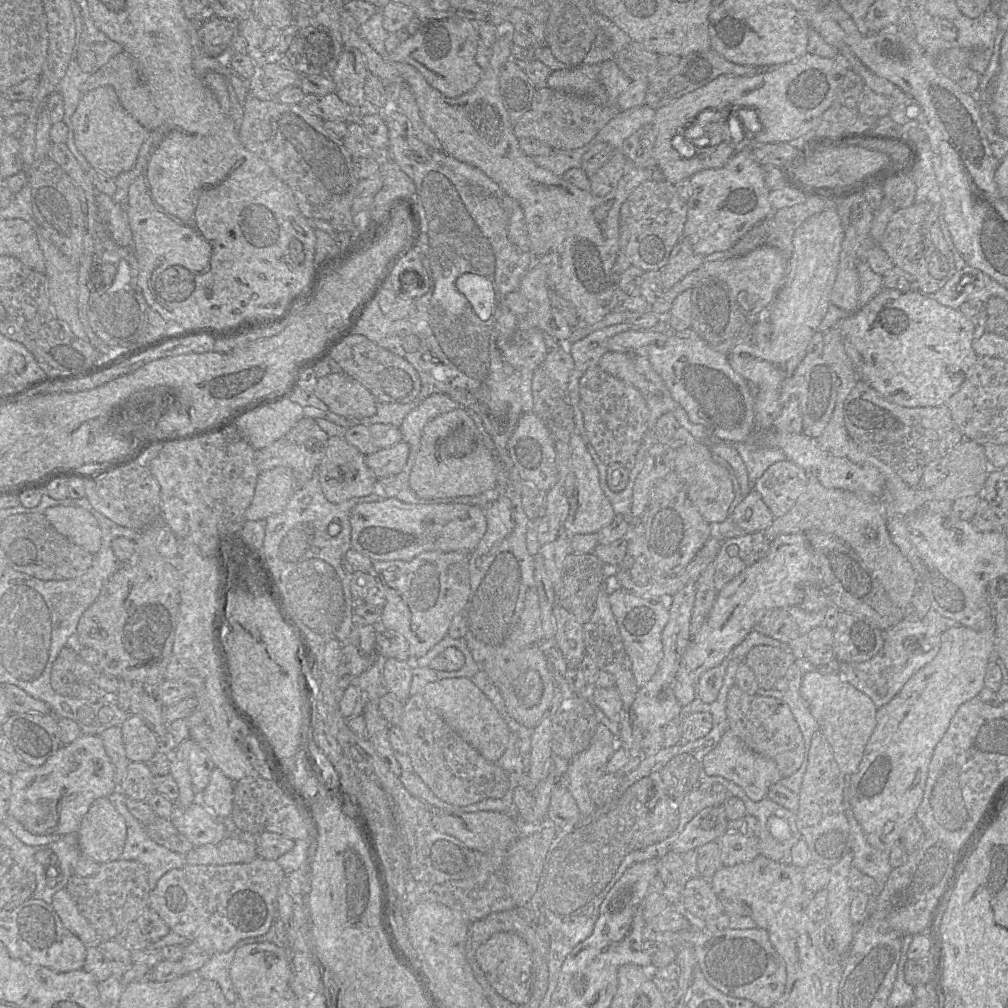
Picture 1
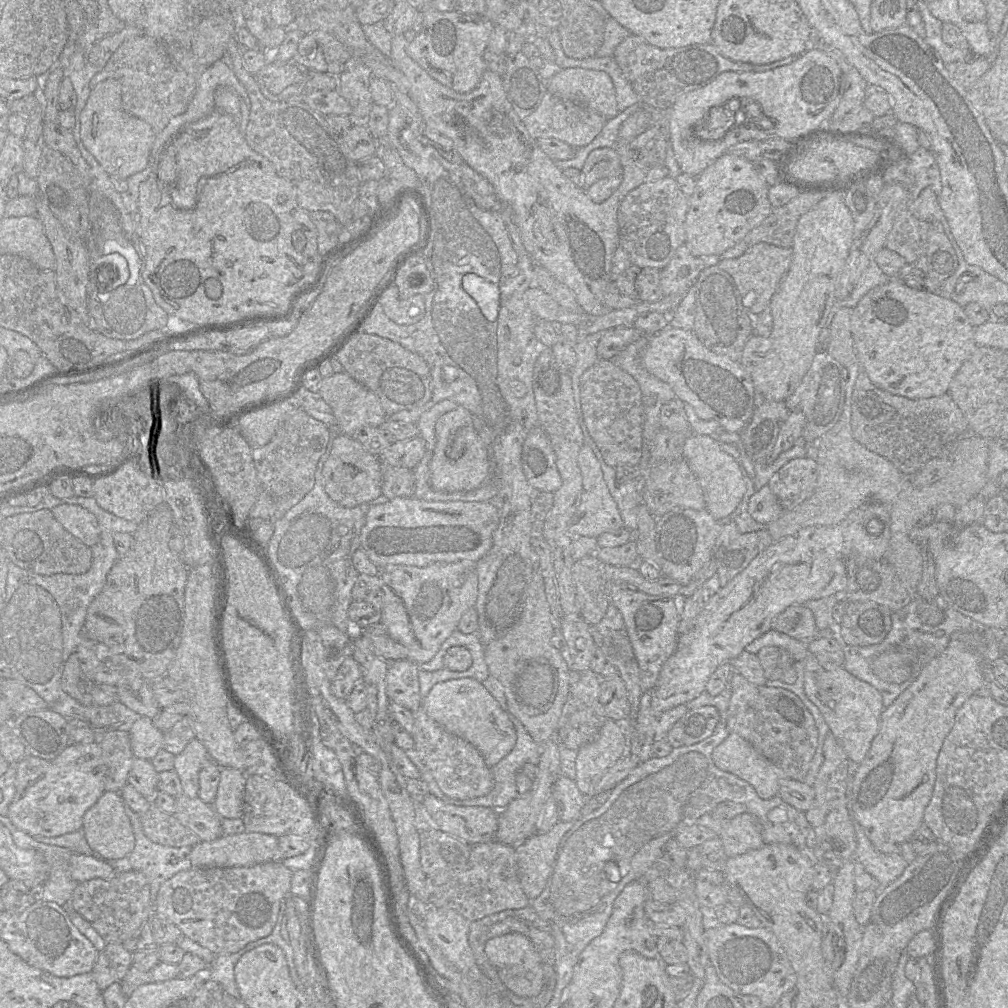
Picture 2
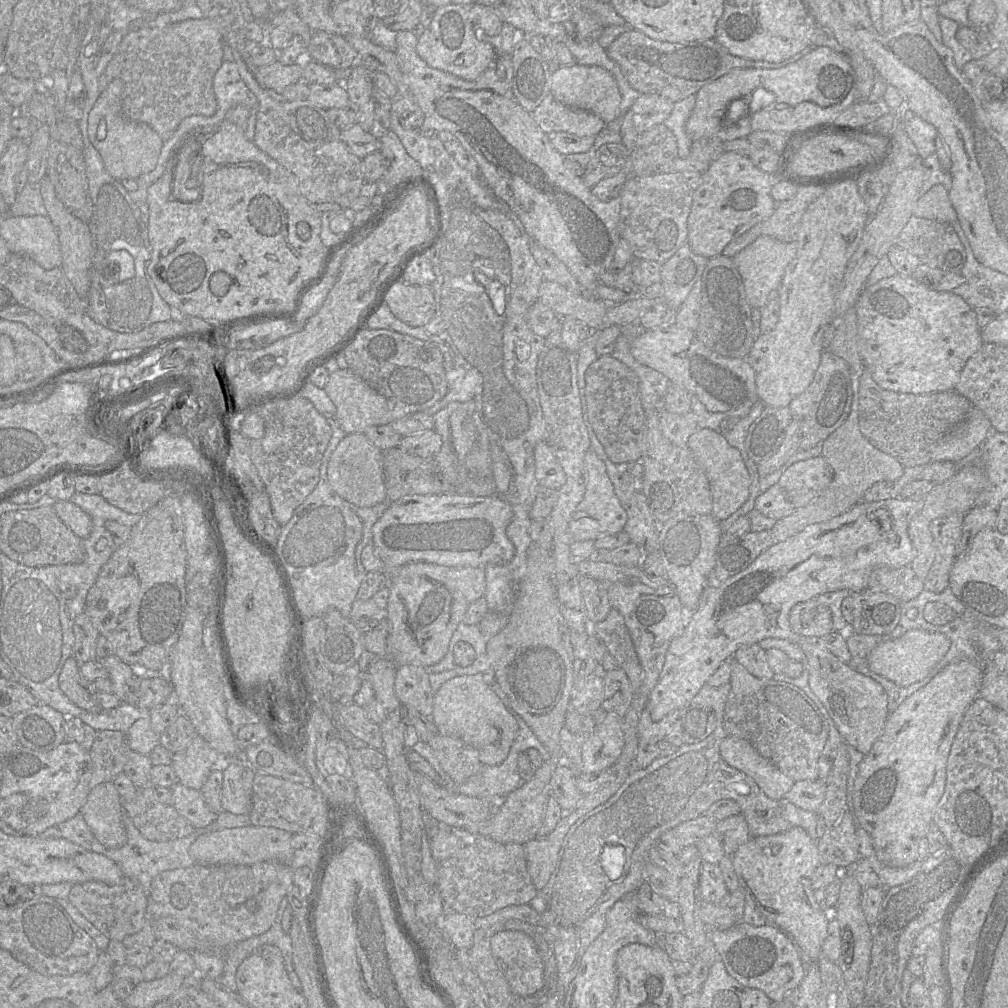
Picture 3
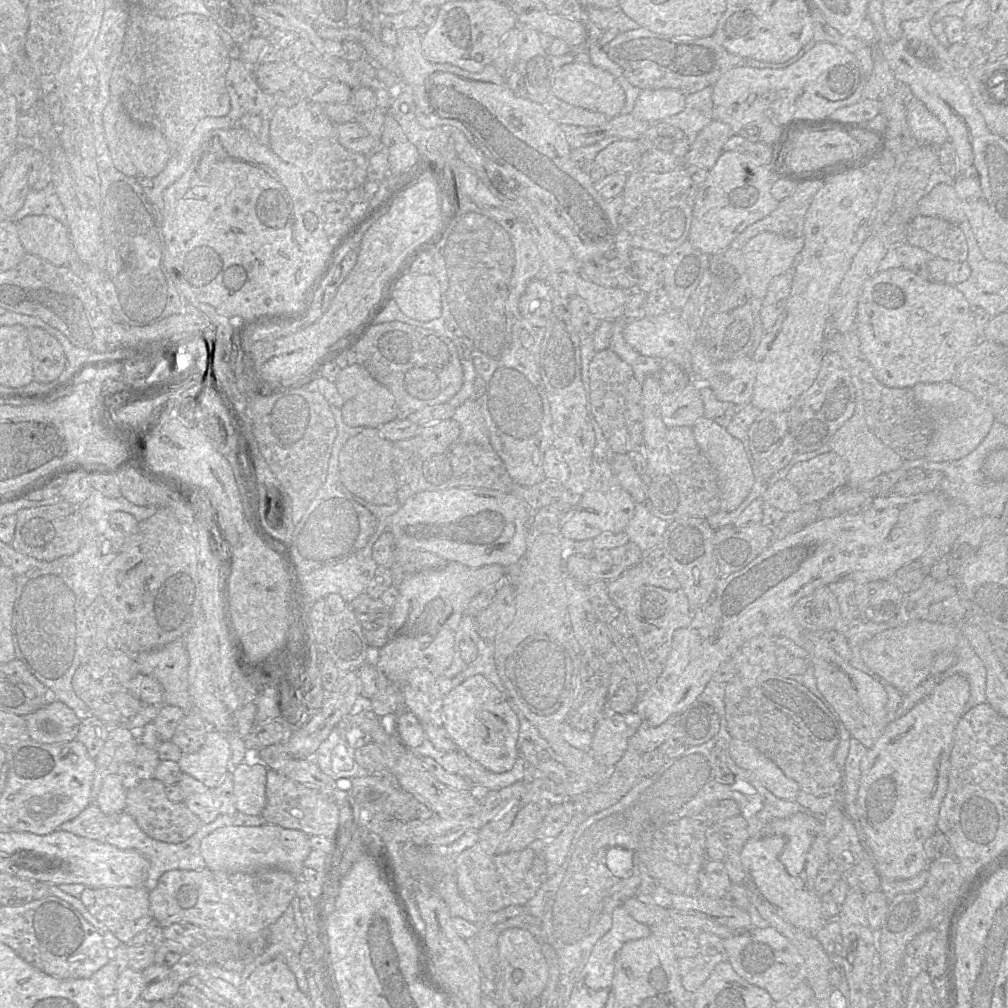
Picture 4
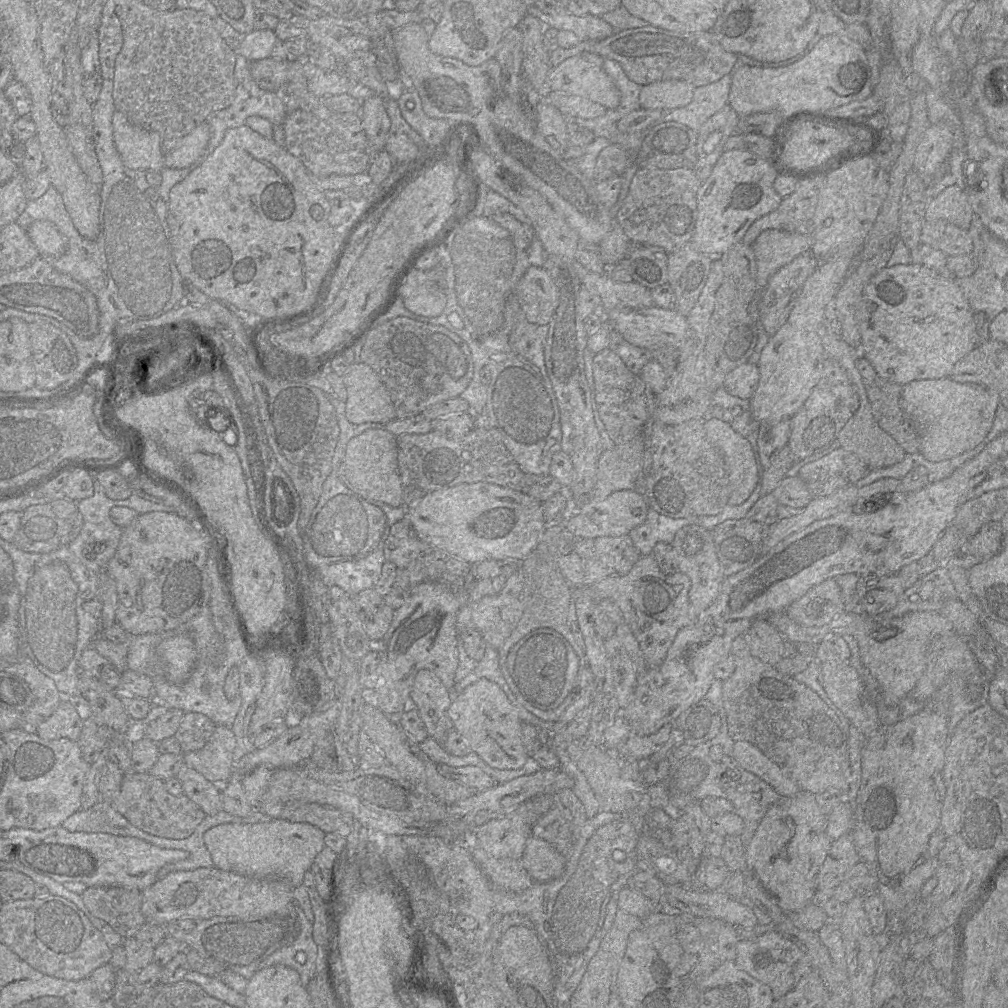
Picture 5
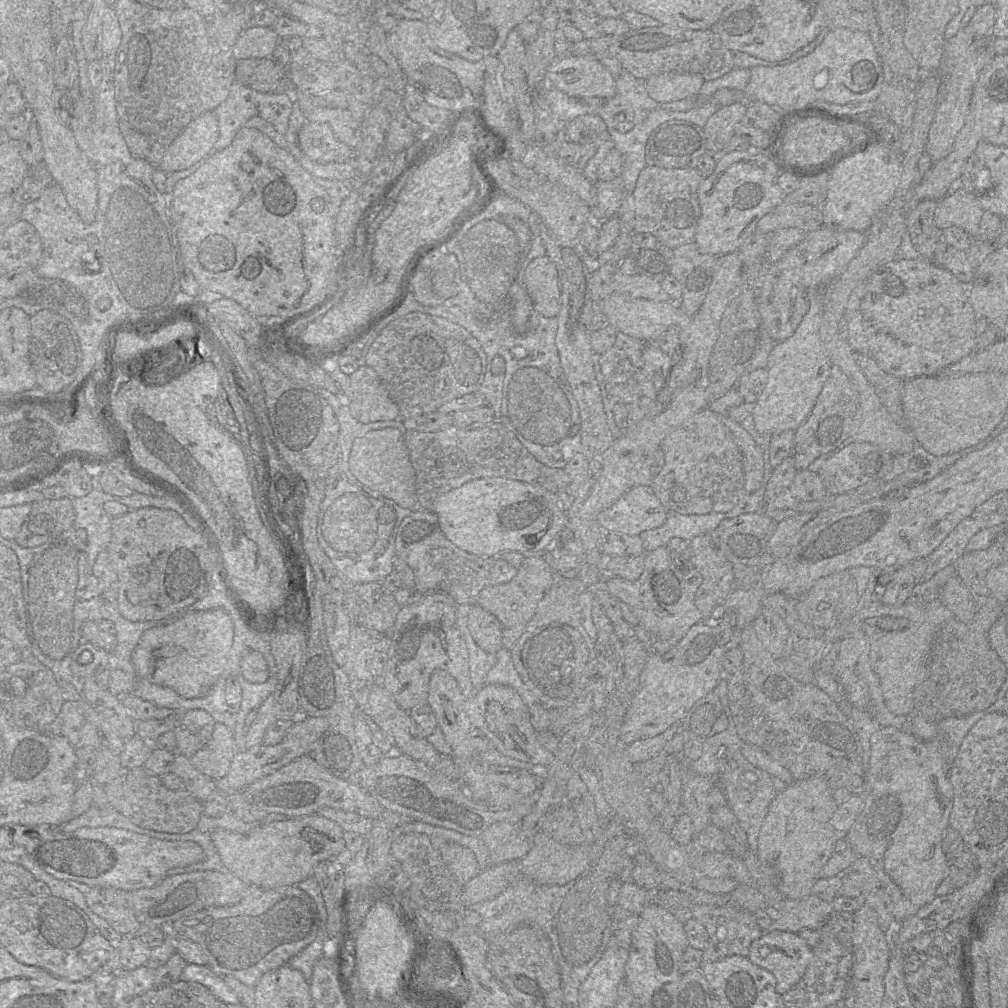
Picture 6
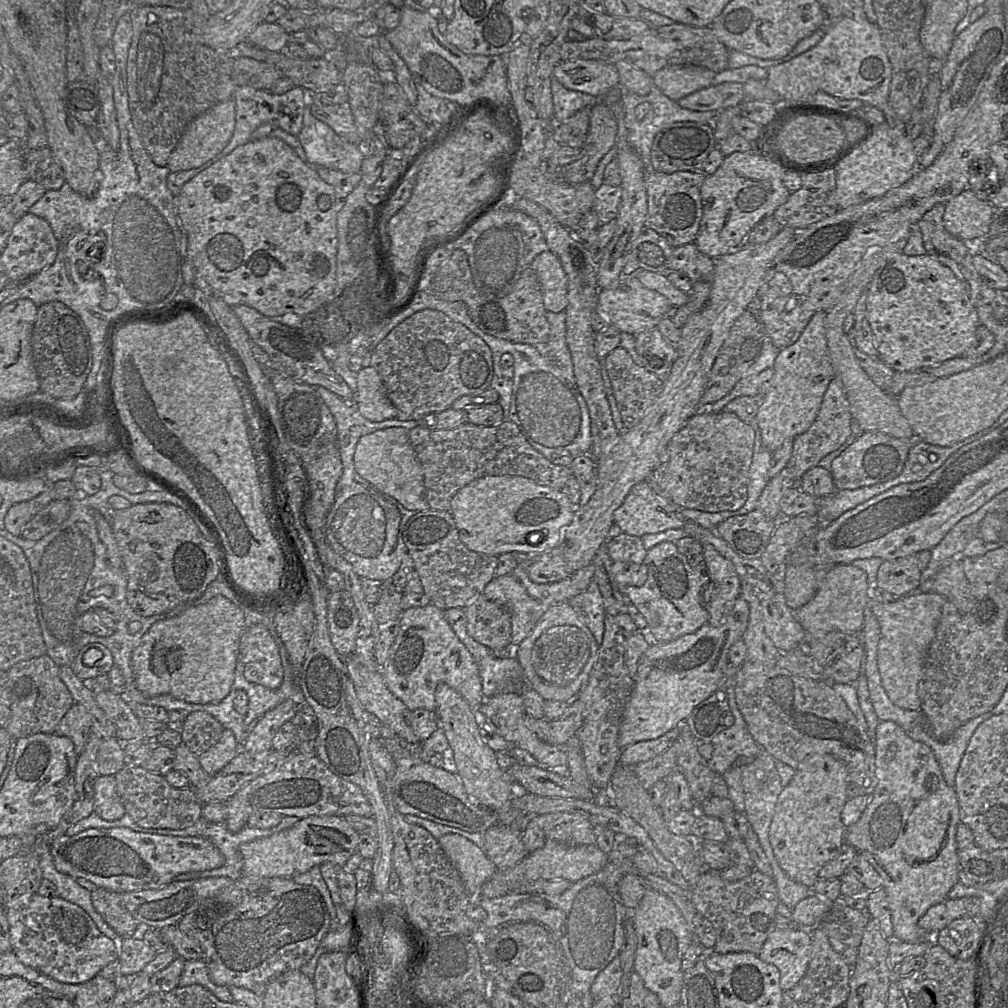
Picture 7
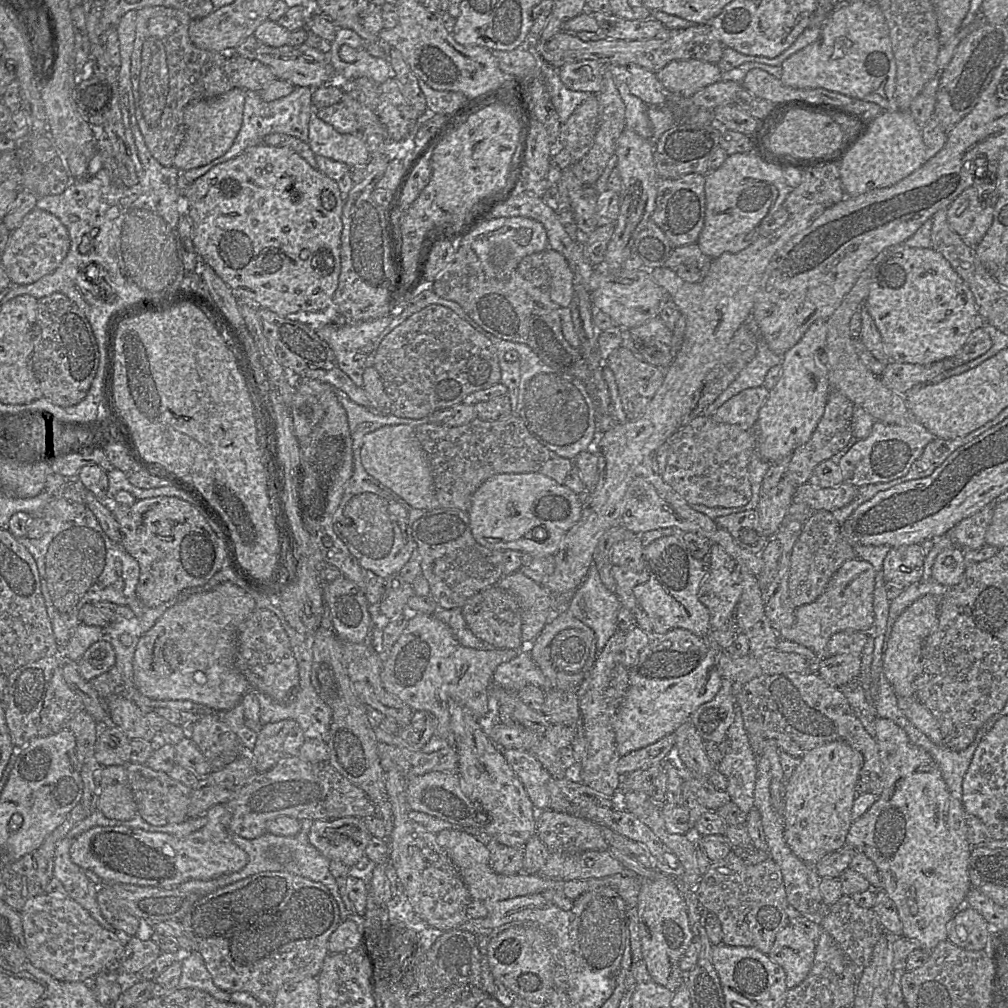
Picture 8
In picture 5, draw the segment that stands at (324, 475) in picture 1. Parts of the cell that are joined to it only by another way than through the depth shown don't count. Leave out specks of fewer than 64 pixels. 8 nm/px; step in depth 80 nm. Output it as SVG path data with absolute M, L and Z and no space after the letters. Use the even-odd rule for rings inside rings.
M384 427L365 430L349 440L342 462L342 474L353 489L367 500L375 500L393 507L405 506L398 472L397 437Z

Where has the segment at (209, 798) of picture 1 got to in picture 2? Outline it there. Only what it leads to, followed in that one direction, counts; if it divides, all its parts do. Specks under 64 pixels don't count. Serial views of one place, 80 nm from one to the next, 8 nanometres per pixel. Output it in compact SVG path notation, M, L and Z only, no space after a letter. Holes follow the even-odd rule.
M235 768L220 769L220 781L212 806L220 817L240 818L247 774Z

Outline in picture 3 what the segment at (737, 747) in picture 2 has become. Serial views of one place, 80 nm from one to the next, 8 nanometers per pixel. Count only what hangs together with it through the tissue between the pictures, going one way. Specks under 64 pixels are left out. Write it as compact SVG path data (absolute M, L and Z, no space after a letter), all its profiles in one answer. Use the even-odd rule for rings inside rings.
M729 735L720 744L720 755L729 766L751 777L772 800L785 798L795 782L743 738Z

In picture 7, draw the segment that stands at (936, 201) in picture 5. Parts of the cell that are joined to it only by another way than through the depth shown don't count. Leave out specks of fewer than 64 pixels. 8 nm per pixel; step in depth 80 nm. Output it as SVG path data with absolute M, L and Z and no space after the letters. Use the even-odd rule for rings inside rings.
M968 189L946 203L943 224L954 237L976 245L986 240L993 214L994 207Z

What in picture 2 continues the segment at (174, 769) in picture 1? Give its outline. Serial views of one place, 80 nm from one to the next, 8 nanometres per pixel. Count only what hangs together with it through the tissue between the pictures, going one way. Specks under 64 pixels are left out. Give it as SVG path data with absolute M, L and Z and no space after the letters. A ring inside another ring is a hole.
M196 738L192 739L183 751L174 758L173 770L177 773L182 794L194 798L199 790L199 772L209 759L205 746Z

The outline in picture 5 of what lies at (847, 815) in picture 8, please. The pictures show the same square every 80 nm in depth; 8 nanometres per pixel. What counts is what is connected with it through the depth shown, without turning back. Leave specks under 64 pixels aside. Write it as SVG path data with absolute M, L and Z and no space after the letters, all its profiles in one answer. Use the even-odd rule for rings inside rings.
M800 790L795 796L783 798L769 807L746 845L747 868L755 873L787 915L812 903L817 875L832 843L826 834L827 819L816 802L815 794Z

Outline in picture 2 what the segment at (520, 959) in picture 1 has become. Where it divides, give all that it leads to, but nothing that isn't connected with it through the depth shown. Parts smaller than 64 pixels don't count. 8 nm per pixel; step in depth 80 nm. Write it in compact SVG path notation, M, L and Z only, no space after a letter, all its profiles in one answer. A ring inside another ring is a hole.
M517 932L494 937L487 941L485 954L507 989L520 997L534 997L543 985L543 970L540 956L532 942Z

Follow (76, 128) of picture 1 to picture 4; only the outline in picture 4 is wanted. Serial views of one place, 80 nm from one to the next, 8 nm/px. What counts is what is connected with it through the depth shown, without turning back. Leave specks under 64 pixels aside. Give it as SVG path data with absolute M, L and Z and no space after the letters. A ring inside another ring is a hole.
M111 97L103 111L103 126L114 166L124 175L154 178L160 174L171 157L165 136L157 129L134 123L119 98Z

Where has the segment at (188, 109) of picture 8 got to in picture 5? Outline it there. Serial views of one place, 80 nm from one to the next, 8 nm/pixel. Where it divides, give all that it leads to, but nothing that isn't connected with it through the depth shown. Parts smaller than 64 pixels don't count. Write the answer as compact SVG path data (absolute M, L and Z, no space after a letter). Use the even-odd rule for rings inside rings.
M204 121L189 134L182 137L176 146L165 155L164 167L182 169L191 166L202 155L210 139L210 126Z

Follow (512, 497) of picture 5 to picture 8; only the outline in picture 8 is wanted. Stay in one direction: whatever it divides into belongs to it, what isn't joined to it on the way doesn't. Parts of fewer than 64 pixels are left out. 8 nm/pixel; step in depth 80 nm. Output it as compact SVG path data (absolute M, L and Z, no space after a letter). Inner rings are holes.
M501 473L490 477L474 493L468 510L472 535L480 545L492 550L515 550L534 558L554 556L561 548L566 534L580 520L581 512L582 502L578 495L564 484L558 484L540 473ZM538 527L548 532L544 541L534 539L534 529Z

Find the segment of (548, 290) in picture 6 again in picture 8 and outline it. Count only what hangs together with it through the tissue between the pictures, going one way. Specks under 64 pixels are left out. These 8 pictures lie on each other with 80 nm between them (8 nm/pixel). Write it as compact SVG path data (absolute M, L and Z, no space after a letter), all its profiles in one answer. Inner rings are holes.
M547 248L543 251L543 261L551 278L550 297L561 307L570 307L574 297L574 275L565 257Z

